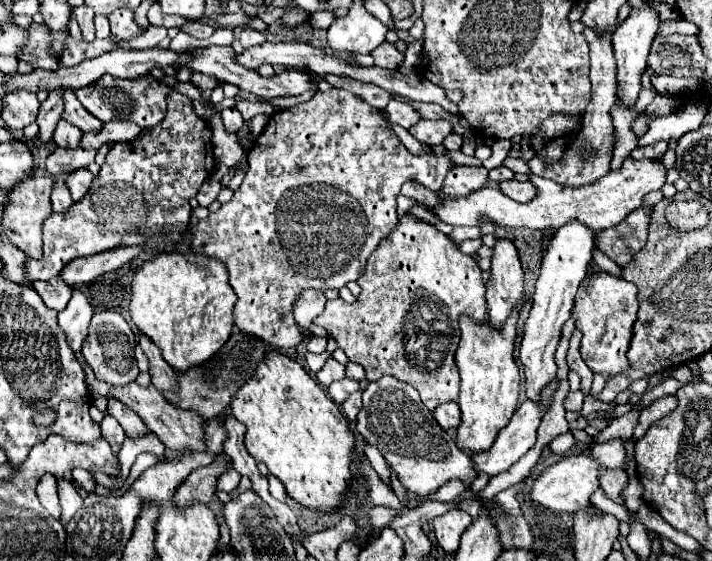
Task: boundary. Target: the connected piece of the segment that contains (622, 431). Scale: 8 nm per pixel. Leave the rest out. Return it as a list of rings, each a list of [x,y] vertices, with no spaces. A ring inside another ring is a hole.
[[[630,411],[630,413],[626,413],[626,415],[622,415],[622,417],[616,417],[616,419],[612,419],[610,421],[610,425],[604,429],[604,431],[600,431],[598,433],[598,437],[596,437],[596,443],[608,443],[608,441],[612,441],[612,439],[624,439],[624,441],[628,441],[630,437],[632,437],[632,431],[634,431],[634,427],[636,427],[636,423],[638,423],[638,411]]]

